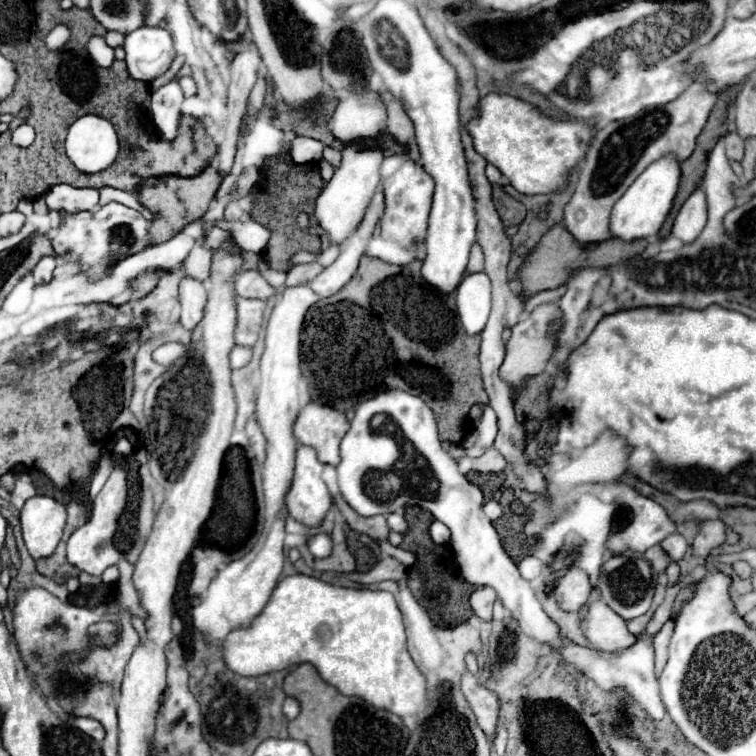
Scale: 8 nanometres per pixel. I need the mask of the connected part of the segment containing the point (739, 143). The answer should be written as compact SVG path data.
M727 133L723 139L727 147L727 157L731 161L741 161L743 159L743 139L737 133Z

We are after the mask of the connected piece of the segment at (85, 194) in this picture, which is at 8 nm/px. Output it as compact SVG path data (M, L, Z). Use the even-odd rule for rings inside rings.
M53 185L44 195L49 211L61 209L93 209L97 205L95 189L79 189L71 185Z

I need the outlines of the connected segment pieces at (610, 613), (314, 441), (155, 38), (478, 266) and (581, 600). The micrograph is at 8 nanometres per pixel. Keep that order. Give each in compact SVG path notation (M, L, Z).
M595 601L589 605L583 619L583 629L591 645L605 653L623 651L637 639L633 633L629 633L625 619L603 601Z
M309 401L295 419L293 435L295 439L299 439L299 443L313 447L321 463L337 465L339 443L345 437L347 429L349 419L345 417L345 413L329 405Z
M139 27L125 37L125 63L133 79L153 81L161 77L175 59L175 49L169 31L161 27Z
M475 243L473 249L471 249L467 273L479 273L479 271L483 271L483 251L481 251L481 247Z
M569 567L563 571L563 575L557 581L555 599L563 611L575 613L581 611L583 605L589 601L591 591L593 585L589 581L589 575L579 567Z

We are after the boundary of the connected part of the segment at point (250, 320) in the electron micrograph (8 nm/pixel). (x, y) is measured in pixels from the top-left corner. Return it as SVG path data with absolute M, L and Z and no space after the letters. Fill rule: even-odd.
M259 299L237 301L237 345L253 347L257 343L263 325L263 311L265 311L265 301Z

